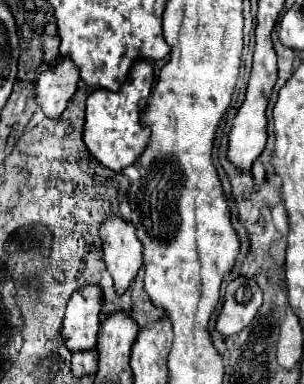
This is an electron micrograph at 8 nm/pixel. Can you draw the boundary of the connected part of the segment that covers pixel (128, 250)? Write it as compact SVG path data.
M108 217L102 227L100 227L100 237L102 237L102 249L104 249L104 261L106 269L114 279L114 289L116 295L122 297L124 291L130 287L134 281L138 269L142 267L142 243L136 237L136 229L130 221L124 221L122 217Z

